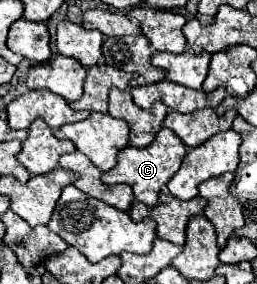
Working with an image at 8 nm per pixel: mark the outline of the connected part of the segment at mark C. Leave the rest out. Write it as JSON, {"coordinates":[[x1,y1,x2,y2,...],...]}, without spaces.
{"coordinates":[[163,128,163,130,159,130,155,140,147,148,125,146,119,152,115,168,107,170,101,176,101,180,105,184,129,184,131,190,133,190,135,200,139,200,147,206,155,206,159,202,161,188,175,176,175,172,179,170,179,166,183,162,183,156,185,156,185,144,181,142,181,138,177,134,173,134,171,130]]}

